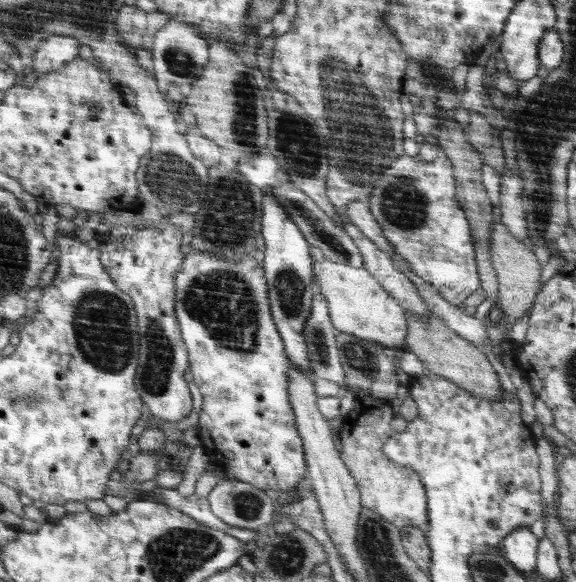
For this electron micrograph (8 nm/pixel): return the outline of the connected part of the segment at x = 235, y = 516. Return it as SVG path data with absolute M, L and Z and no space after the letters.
M236 479L218 482L207 499L220 521L242 529L265 530L278 509L262 488Z

